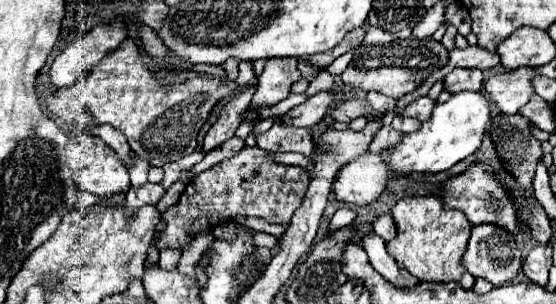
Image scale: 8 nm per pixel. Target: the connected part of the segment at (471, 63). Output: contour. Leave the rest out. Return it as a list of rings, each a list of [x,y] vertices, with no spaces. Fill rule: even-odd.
[[[468,46],[468,48],[464,48],[464,50],[460,50],[460,48],[454,48],[452,52],[450,52],[450,60],[448,60],[448,64],[444,66],[444,68],[440,68],[440,70],[436,70],[418,90],[414,90],[412,94],[406,94],[404,98],[400,98],[398,100],[398,104],[396,104],[396,108],[400,110],[400,108],[404,108],[406,104],[410,104],[414,98],[418,98],[418,96],[424,96],[424,94],[428,94],[428,90],[430,90],[430,86],[434,84],[434,82],[438,82],[438,80],[444,80],[444,76],[448,74],[448,72],[452,72],[454,68],[478,68],[478,70],[490,70],[490,68],[496,68],[500,64],[500,58],[498,58],[498,52],[494,50],[494,52],[490,52],[490,50],[486,50],[486,48],[482,48],[482,46]]]

